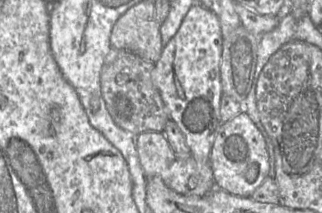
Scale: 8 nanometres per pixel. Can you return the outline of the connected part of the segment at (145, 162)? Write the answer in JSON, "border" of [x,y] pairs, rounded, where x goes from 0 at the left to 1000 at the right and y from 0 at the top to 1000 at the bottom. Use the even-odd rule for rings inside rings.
{"border":[[[447,620],[422,638],[435,775],[450,826],[497,831],[528,887],[581,920],[637,920],[668,878],[655,765],[615,765],[596,728],[547,723],[519,648],[497,620]]]}

